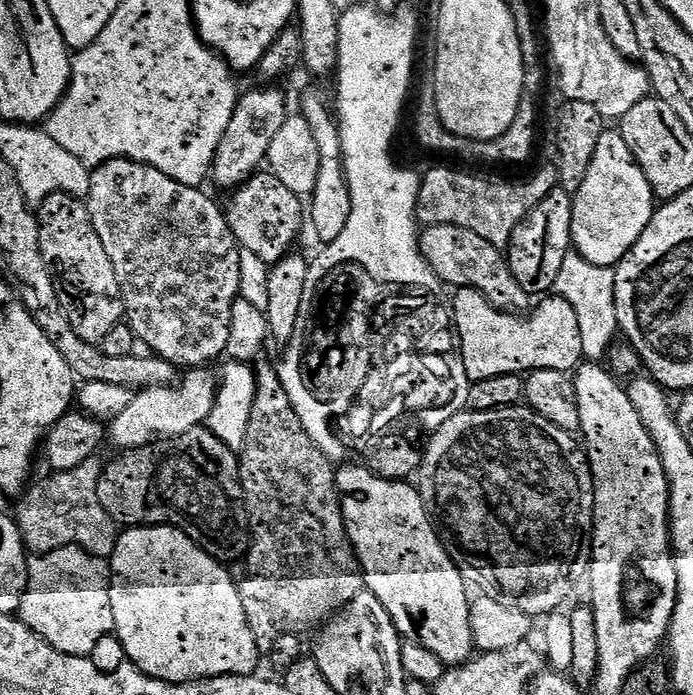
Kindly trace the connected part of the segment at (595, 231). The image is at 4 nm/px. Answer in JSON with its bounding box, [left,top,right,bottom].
[572,130,657,268]

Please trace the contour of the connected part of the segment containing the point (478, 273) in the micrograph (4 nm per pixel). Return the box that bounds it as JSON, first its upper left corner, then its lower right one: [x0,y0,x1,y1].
[419,224,529,310]

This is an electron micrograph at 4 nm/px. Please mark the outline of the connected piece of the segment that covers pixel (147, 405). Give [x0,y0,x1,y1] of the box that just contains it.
[111,366,218,450]

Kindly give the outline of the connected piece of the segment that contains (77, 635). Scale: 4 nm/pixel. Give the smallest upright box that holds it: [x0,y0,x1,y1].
[22,547,118,657]

